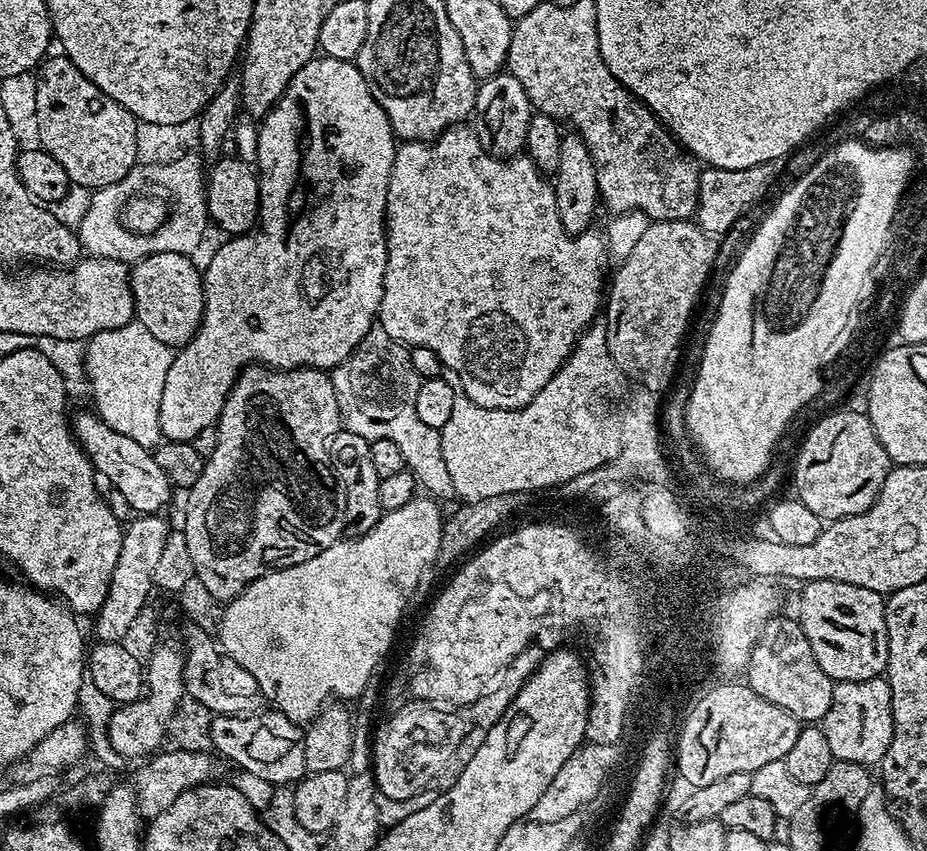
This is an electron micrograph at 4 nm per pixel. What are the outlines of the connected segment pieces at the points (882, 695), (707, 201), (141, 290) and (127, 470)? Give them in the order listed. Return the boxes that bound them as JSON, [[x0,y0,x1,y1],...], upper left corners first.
[[822,679,892,765],[696,160,781,234],[130,252,204,350],[71,411,174,514]]

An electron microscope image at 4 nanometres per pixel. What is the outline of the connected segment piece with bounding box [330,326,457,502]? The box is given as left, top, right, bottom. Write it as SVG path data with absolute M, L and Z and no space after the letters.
M374 326L351 355L339 367L333 369L330 375L335 397L338 398L341 423L347 431L358 434L359 437L366 438L370 442L389 438L401 447L405 467L414 475L415 481L429 491L427 493L431 497L442 502L457 497L442 456L440 431L426 425L418 418L417 400L422 378L414 368L412 354L407 345L390 338L390 334L386 333L384 328Z

